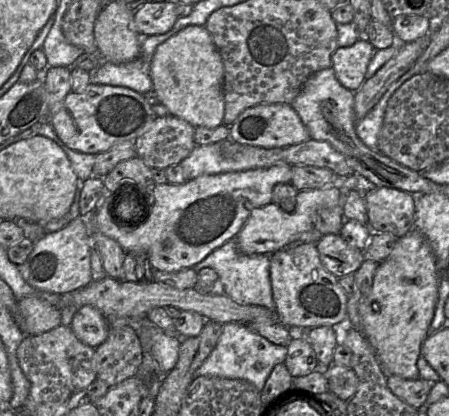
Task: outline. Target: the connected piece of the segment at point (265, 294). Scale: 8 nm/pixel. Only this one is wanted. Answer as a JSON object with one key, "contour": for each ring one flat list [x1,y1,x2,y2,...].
{"contour":[[232,239,210,253,192,267,197,273,204,268,212,268,223,284,224,294,240,305,262,306,275,311,270,281,270,255,245,255]]}

